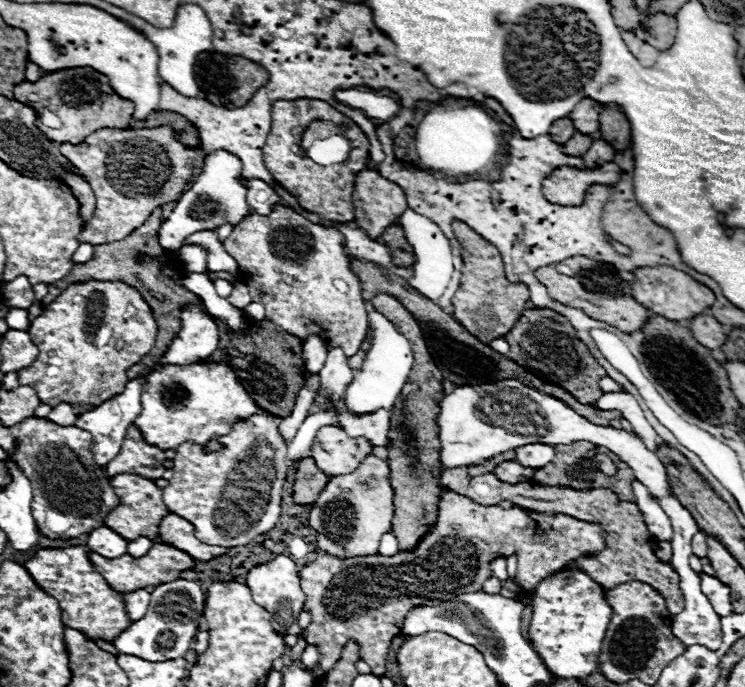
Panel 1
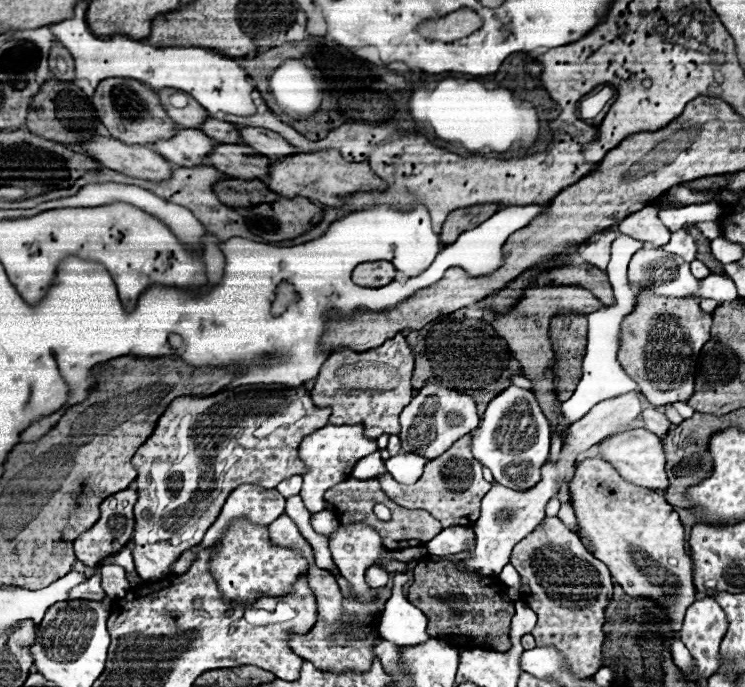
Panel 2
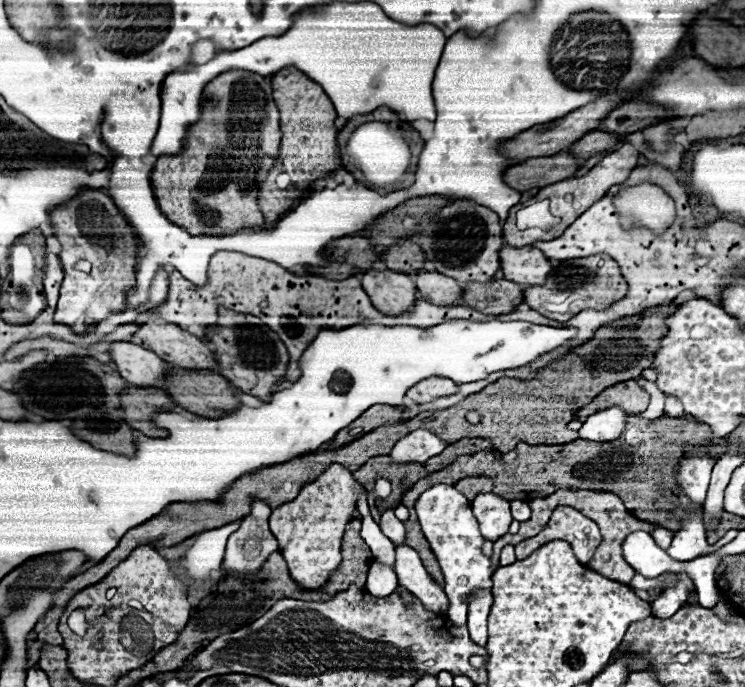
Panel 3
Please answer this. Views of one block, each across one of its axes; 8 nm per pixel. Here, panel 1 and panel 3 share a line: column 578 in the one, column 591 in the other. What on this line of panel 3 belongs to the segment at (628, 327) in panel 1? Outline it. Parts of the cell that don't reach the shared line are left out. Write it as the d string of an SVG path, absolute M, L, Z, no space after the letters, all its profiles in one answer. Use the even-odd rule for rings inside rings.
M588 256L588 258L572 258L572 260L562 260L548 276L548 282L544 286L530 286L528 290L524 290L524 302L540 312L542 316L548 316L552 320L560 320L566 322L570 320L574 314L578 314L580 310L586 308L594 308L594 310L606 310L608 306L612 306L614 302L622 300L628 294L628 282L622 278L620 274L620 266L610 258L610 256ZM570 296L580 298L576 302L570 304L568 312L564 314L554 314L548 312L546 304L562 304L566 302Z

